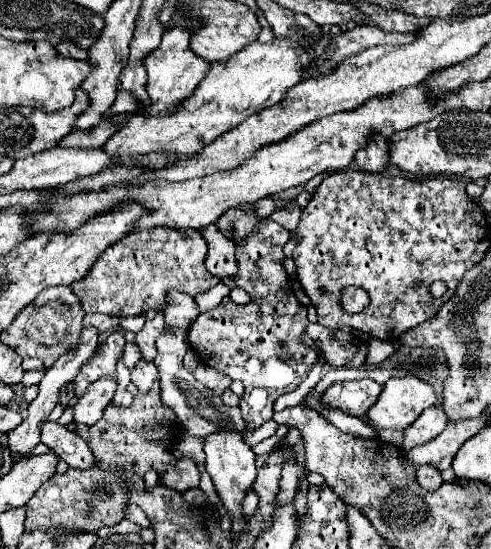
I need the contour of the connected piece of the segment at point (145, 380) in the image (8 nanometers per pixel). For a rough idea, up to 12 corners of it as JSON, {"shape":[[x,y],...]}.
{"shape":[[157,367],[131,371],[131,407],[77,425],[95,469],[55,473],[25,529],[99,531],[125,517],[119,469],[175,465],[175,413]]}

